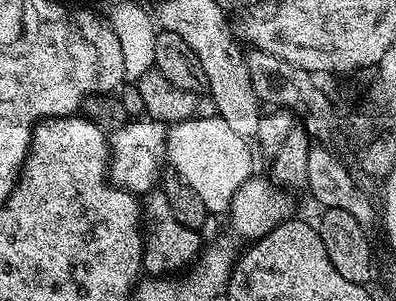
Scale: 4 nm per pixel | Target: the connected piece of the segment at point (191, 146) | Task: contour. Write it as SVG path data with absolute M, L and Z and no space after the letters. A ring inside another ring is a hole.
M201 114L174 125L168 135L167 160L169 164L173 163L172 171L182 176L205 204L213 204L213 214L217 214L217 204L229 204L217 200L217 196L231 196L229 180L237 184L237 176L251 176L254 171L249 146L250 141L231 130L224 118L218 114ZM221 180L225 180L225 184L221 184ZM209 196L213 196L213 200L209 200Z

